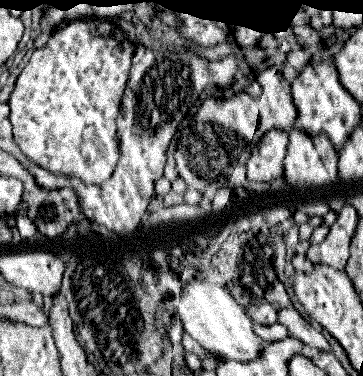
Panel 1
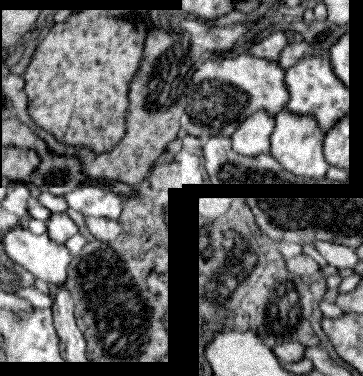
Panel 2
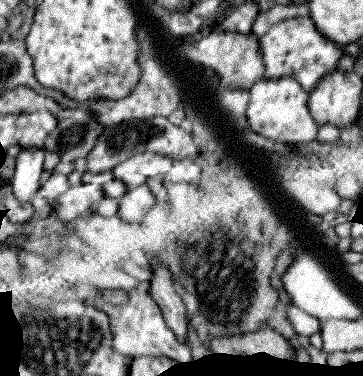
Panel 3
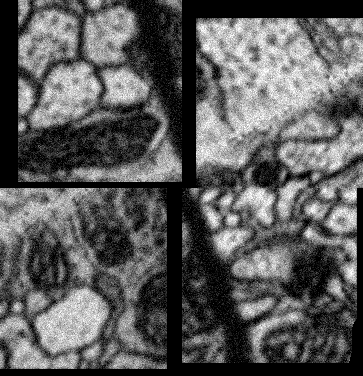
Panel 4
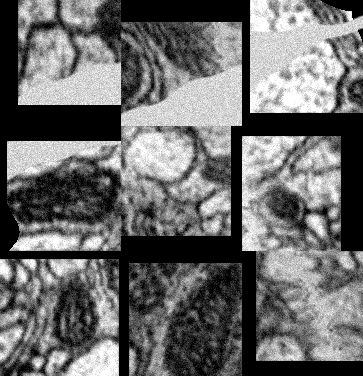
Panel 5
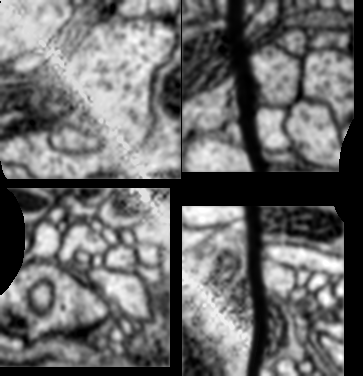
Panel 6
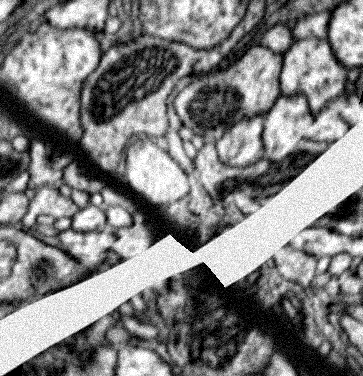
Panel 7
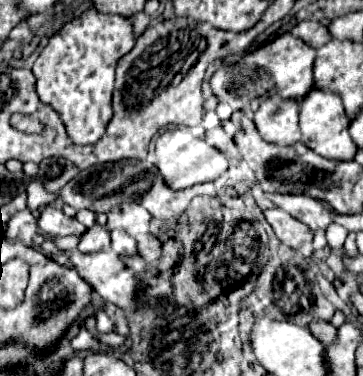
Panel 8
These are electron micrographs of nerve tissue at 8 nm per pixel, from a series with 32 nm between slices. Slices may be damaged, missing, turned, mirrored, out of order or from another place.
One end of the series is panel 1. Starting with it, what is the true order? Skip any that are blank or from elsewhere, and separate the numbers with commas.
1, 2, 3, 4, 5, 6, 7, 8

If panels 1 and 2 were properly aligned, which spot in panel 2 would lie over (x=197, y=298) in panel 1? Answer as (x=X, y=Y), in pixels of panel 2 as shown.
(x=222, y=343)

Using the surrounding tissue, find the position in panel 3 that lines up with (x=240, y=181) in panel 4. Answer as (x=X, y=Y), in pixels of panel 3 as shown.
(x=98, y=138)

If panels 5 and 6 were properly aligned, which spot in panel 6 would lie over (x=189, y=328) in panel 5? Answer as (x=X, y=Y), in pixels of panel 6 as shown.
(x=200, y=370)

